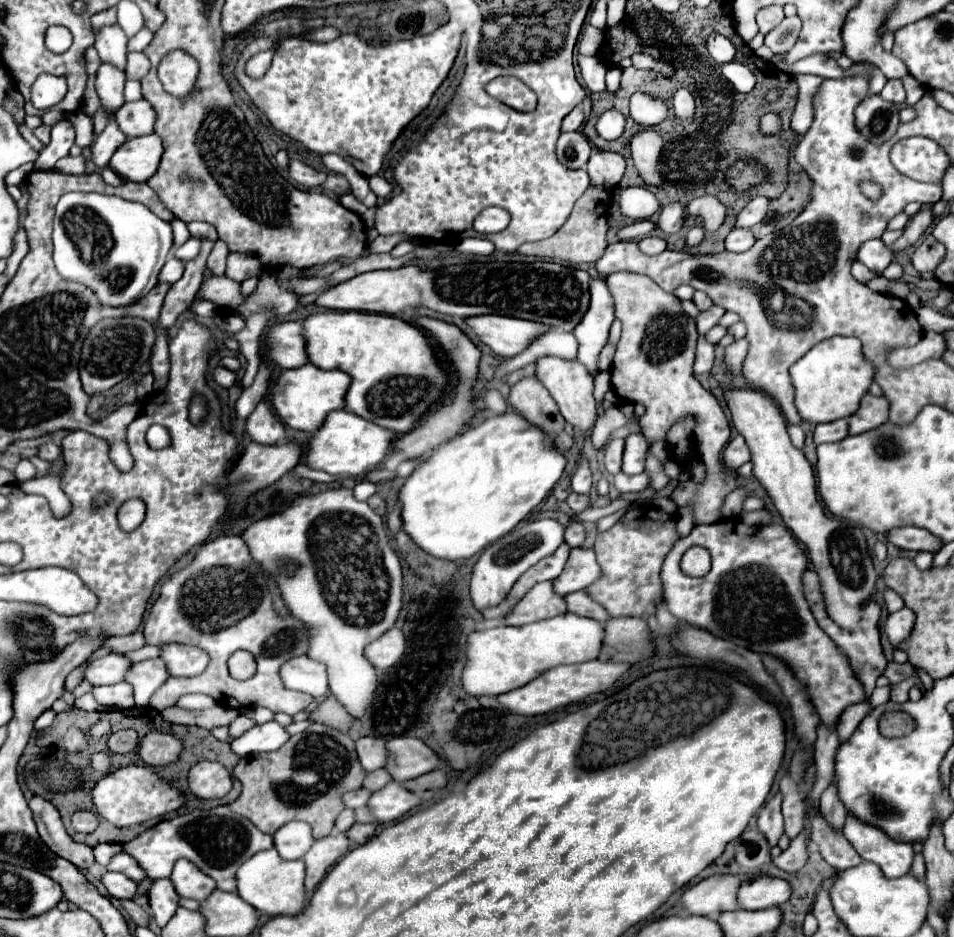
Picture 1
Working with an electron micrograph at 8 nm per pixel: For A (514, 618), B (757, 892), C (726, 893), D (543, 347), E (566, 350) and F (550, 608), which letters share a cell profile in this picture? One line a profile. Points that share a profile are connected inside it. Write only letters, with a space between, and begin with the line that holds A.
A F
B
C
D E

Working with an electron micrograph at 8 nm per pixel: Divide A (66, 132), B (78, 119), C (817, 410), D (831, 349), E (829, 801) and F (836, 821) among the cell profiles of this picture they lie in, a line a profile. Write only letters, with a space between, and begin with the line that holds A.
A
B
C D
E F

